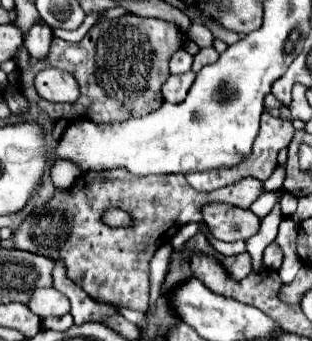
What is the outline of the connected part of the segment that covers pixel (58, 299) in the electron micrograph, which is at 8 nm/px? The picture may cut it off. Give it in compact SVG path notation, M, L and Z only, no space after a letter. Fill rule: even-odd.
M55 287L37 289L33 291L27 307L40 318L62 316L63 313L69 313L69 299Z

